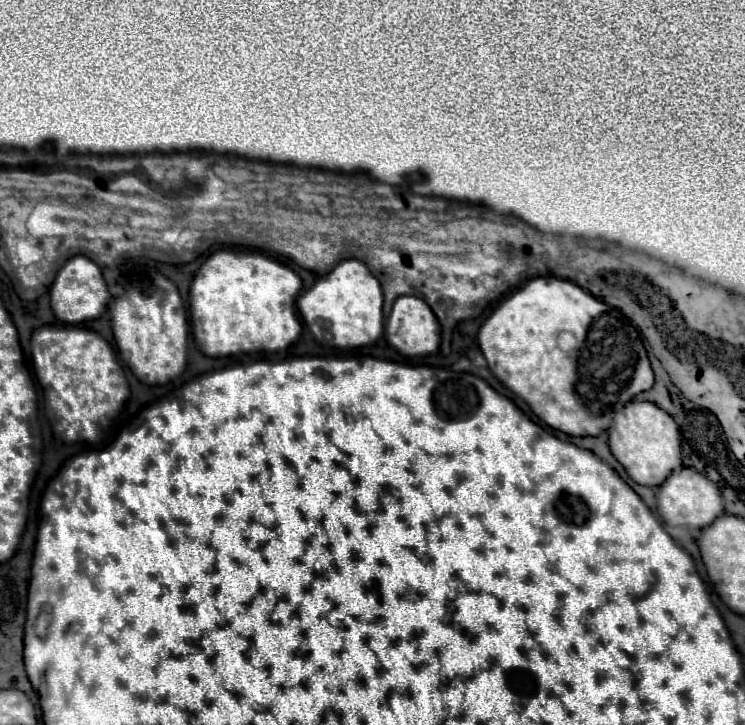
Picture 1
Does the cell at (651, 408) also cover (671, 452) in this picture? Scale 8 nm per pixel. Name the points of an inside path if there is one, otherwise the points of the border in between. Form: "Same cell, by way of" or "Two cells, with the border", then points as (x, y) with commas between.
Same cell, by way of (657, 430)

